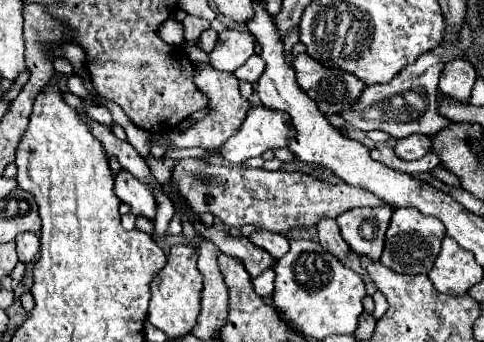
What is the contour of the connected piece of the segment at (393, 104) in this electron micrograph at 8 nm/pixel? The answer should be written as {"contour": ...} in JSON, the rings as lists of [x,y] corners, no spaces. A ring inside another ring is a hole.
{"contour":[[[435,47],[433,51],[423,53],[415,65],[409,65],[403,69],[391,83],[385,85],[369,85],[363,89],[363,95],[357,99],[355,107],[349,107],[347,111],[341,111],[339,117],[343,117],[351,127],[361,131],[385,131],[391,137],[407,137],[407,135],[433,135],[447,127],[451,121],[443,119],[437,111],[437,93],[439,93],[439,75],[443,71],[443,65],[451,59],[447,55],[447,49]]]}

